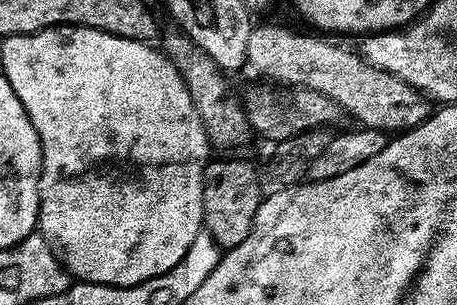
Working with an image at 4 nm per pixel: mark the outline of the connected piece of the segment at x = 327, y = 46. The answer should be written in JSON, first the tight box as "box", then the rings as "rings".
{"box":[246,25,433,132],"rings":[[[253,25],[250,32],[250,45],[246,48],[247,69],[261,74],[261,79],[271,80],[276,84],[283,84],[288,88],[313,90],[322,92],[322,96],[330,96],[334,104],[338,104],[349,119],[357,118],[361,127],[369,130],[383,130],[385,132],[403,132],[421,126],[433,113],[433,103],[426,95],[415,90],[410,84],[398,80],[390,72],[382,68],[374,68],[372,64],[361,58],[355,51],[348,51],[332,42],[319,33],[303,34],[300,30],[291,30],[288,26],[260,26]]]}

